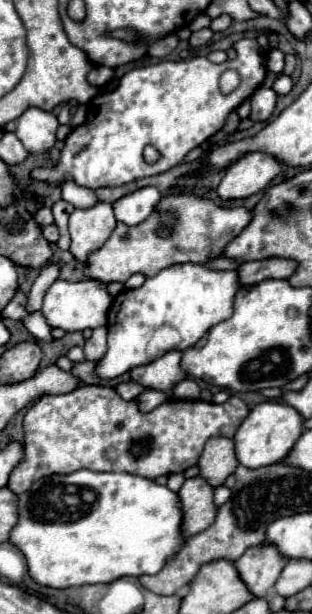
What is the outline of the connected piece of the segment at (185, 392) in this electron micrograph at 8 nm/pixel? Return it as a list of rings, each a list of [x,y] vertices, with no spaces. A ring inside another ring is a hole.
[[[183,379],[173,385],[173,399],[201,399],[201,387],[195,379]]]

